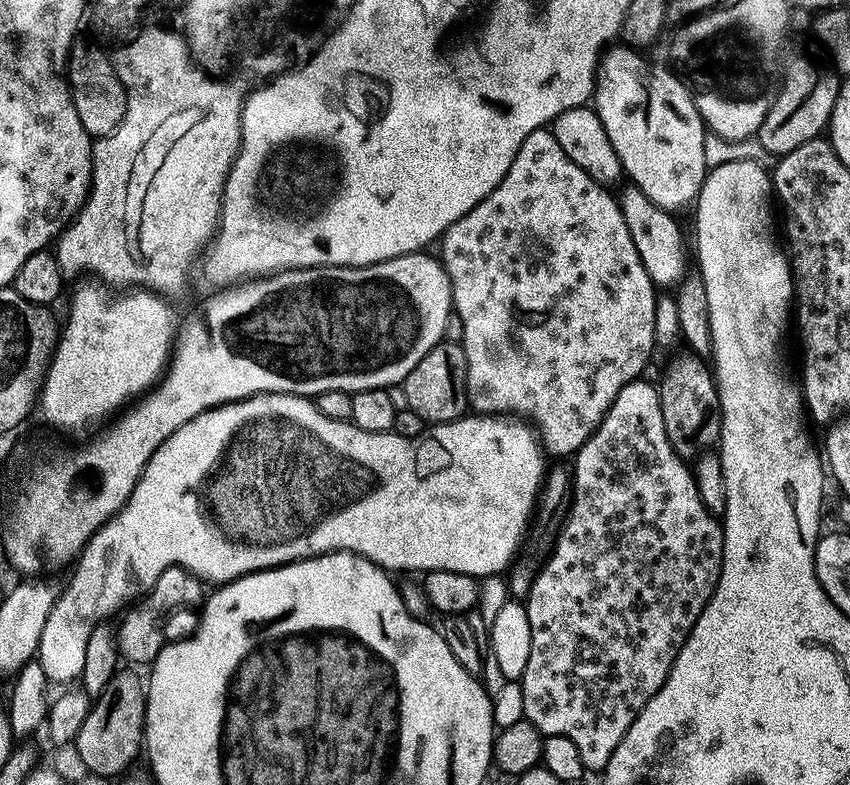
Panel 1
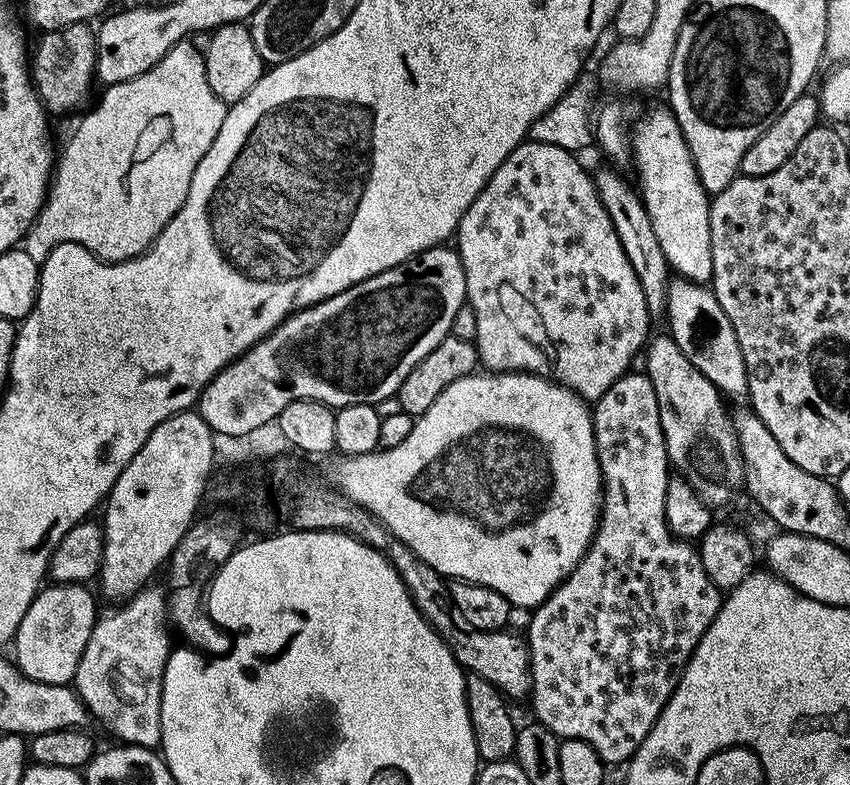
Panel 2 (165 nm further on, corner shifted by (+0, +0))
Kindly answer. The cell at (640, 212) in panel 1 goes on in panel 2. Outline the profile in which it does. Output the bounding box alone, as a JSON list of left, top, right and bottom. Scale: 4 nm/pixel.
[667,278,748,397]

